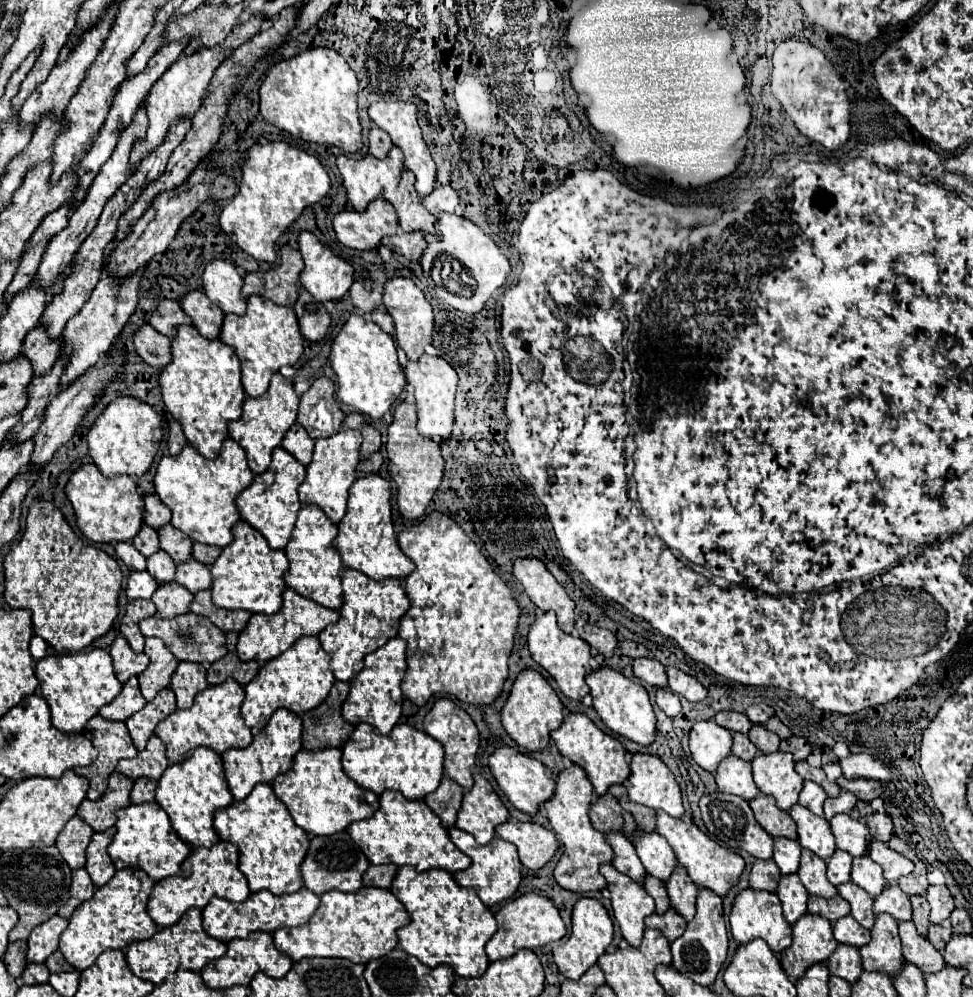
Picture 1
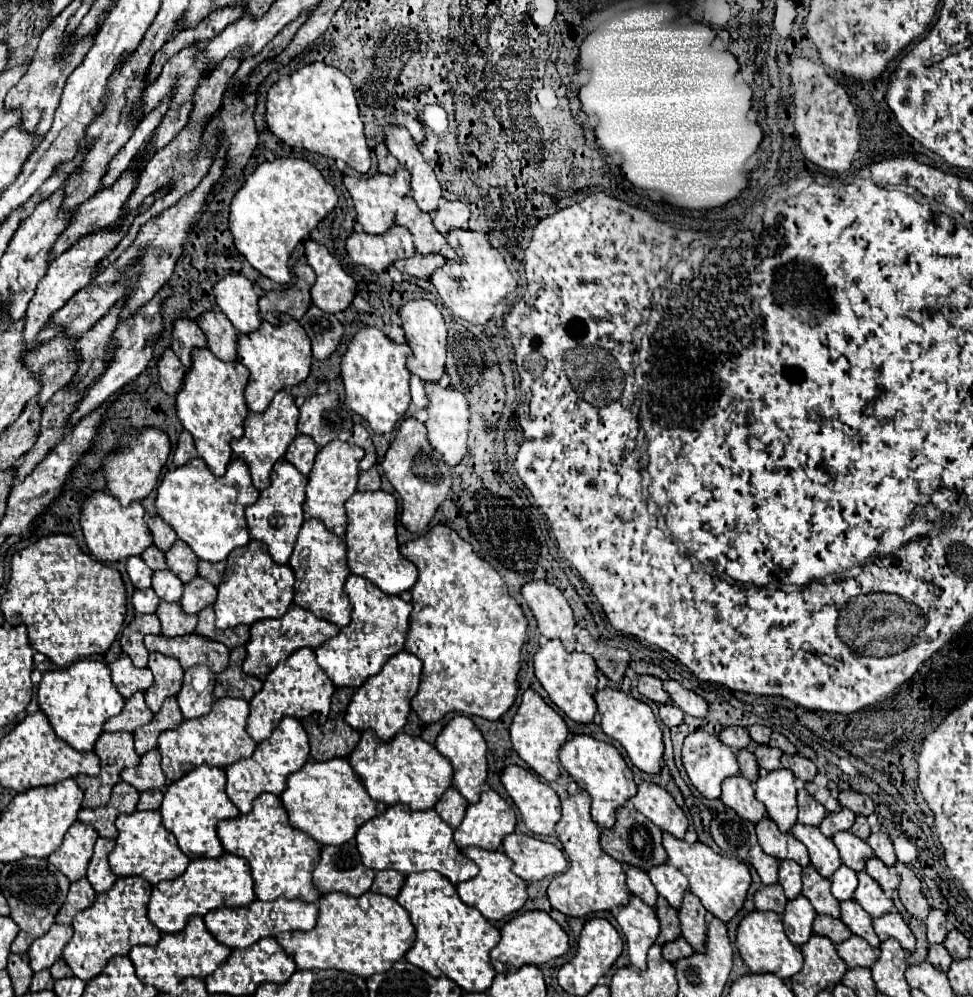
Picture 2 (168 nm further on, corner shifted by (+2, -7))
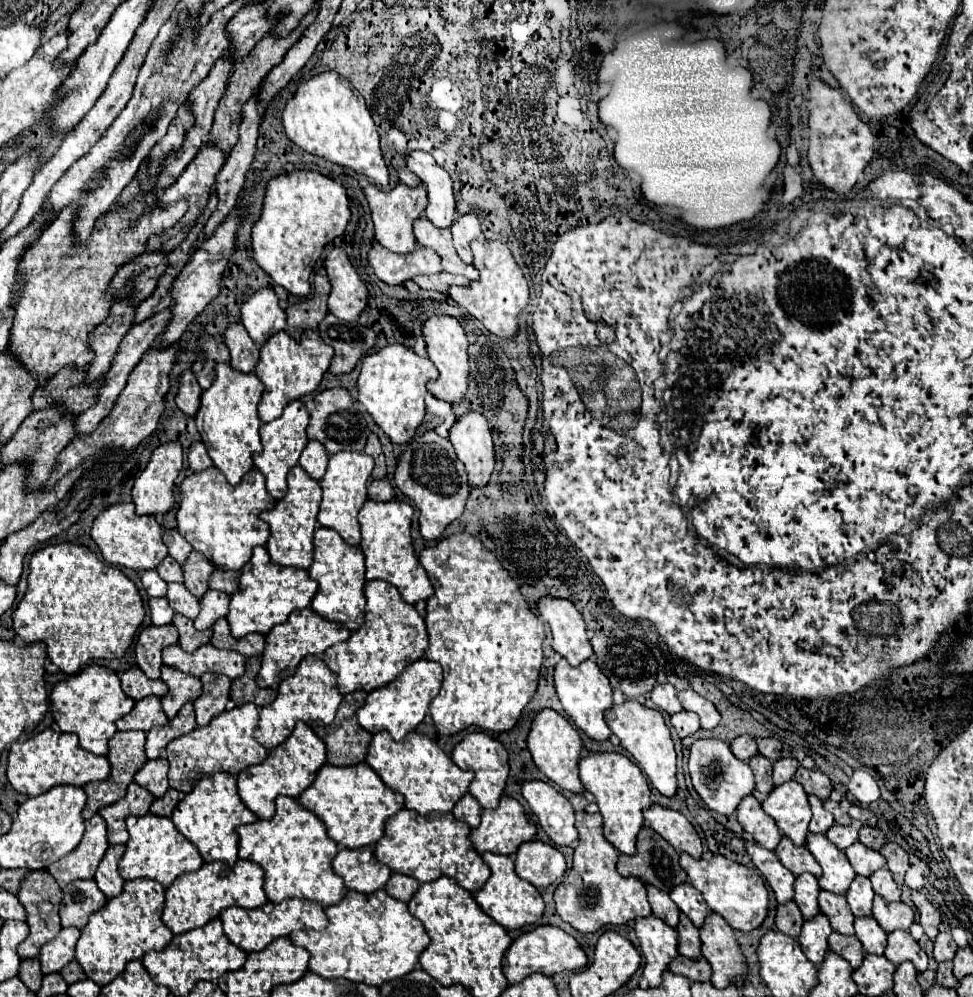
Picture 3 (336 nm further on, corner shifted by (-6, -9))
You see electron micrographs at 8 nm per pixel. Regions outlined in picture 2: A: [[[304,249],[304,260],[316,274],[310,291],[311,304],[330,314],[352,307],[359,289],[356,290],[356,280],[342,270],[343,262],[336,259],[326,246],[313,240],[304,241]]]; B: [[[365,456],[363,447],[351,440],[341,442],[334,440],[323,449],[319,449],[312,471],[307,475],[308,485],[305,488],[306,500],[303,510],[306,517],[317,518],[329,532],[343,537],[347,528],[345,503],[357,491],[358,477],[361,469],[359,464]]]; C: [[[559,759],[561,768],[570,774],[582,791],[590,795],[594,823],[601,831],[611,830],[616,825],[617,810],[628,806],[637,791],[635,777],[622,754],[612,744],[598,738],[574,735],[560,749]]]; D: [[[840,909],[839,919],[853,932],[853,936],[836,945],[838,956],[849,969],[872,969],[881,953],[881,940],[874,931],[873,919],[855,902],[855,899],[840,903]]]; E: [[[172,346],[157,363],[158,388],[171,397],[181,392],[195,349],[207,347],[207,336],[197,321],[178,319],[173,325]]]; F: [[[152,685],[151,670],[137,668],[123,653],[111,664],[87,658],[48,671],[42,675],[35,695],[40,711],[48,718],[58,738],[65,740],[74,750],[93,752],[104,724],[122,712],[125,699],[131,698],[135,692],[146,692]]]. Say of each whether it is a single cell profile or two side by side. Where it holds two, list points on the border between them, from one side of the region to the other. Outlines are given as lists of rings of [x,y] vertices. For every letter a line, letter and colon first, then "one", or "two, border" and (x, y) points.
A: one
B: one
C: one
D: two, border (853, 935), (858, 935), (870, 945), (878, 947)
E: two, border (171, 347), (170, 349), (187, 370)
F: two, border (108, 664), (111, 681), (117, 691), (125, 698)

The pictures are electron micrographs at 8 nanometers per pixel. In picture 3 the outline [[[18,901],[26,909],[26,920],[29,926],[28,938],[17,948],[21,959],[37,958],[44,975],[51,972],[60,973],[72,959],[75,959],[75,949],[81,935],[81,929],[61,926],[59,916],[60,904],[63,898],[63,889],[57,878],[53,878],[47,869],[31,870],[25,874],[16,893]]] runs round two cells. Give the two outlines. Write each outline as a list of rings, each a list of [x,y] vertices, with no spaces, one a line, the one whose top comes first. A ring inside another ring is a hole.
[[[47,869],[31,870],[25,874],[16,893],[18,901],[26,909],[26,920],[29,926],[28,938],[21,942],[17,948],[21,959],[37,958],[46,942],[52,941],[62,930],[59,916],[60,904],[63,898],[63,889],[59,886],[57,878],[53,878]]]
[[[66,927],[60,930],[52,941],[42,946],[39,954],[42,973],[60,973],[72,959],[75,959],[75,949],[81,935],[81,929]]]

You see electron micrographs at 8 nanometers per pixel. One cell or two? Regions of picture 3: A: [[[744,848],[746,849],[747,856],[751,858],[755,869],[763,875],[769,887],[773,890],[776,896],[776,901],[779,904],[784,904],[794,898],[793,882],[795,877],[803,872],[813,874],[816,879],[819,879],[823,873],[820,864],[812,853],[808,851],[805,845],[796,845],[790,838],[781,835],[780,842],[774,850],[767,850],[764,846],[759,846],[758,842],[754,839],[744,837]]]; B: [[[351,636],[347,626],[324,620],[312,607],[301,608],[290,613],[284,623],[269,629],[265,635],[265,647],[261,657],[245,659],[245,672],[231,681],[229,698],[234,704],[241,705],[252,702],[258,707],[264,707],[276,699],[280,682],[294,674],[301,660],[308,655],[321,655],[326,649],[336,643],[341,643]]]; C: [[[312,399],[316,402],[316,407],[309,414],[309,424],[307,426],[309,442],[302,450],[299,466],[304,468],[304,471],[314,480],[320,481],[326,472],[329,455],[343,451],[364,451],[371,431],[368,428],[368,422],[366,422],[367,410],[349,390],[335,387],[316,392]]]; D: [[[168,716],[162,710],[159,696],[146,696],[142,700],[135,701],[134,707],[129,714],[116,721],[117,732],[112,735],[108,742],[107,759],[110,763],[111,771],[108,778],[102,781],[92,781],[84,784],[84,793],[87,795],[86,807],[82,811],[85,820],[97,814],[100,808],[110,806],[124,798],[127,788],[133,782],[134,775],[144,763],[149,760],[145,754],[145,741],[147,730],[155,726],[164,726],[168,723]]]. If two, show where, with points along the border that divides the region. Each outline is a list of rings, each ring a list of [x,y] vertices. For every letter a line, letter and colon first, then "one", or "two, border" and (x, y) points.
A: two, border (773, 850), (779, 861), (795, 876)
B: two, border (261, 657), (255, 681), (261, 687), (276, 689)
C: two, border (309, 439), (316, 439), (328, 455)
D: two, border (117, 731), (141, 730), (145, 733)

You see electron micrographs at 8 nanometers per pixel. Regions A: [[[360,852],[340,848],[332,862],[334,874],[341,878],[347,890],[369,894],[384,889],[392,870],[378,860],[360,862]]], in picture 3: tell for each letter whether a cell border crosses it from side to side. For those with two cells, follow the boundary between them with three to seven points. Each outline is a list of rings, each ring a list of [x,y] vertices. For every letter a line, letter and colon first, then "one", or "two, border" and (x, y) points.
A: one

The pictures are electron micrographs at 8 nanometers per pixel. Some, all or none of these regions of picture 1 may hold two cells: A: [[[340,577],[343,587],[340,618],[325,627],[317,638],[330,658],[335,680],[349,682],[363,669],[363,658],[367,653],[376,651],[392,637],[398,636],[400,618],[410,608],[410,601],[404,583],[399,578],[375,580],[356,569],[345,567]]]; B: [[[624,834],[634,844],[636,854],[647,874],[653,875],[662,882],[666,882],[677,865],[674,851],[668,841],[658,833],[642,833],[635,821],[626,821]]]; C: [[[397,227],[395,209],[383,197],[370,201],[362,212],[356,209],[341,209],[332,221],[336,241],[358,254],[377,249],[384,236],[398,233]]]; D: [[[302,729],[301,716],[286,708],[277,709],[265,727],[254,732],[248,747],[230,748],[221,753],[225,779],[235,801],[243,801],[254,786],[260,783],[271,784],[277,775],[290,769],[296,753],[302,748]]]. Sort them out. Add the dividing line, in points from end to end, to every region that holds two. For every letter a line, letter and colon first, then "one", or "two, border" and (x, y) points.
A: one
B: one
C: one
D: one

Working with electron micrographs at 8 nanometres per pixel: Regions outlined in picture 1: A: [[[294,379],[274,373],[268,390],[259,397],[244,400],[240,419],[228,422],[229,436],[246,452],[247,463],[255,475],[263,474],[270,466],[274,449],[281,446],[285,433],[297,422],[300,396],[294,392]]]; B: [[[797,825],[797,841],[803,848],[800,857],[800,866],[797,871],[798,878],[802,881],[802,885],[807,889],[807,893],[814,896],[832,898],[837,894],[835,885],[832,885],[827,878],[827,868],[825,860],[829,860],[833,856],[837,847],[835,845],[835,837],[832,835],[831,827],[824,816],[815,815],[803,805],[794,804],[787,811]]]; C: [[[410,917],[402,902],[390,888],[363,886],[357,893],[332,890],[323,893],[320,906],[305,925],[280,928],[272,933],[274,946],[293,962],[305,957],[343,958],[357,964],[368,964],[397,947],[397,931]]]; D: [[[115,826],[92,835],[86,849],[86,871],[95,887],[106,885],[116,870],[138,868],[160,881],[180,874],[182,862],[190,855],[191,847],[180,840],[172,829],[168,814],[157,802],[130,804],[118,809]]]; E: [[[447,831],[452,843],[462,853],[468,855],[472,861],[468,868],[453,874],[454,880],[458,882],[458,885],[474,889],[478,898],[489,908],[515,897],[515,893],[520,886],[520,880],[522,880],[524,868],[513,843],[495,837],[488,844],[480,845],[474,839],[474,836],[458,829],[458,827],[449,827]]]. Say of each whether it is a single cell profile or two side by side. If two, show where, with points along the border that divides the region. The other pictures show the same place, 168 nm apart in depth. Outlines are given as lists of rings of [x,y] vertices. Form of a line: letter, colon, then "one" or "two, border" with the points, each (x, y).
A: one
B: two, border (803, 848), (808, 848), (824, 860)
C: one
D: two, border (115, 826), (115, 832), (106, 847), (106, 851), (116, 869)
E: one

